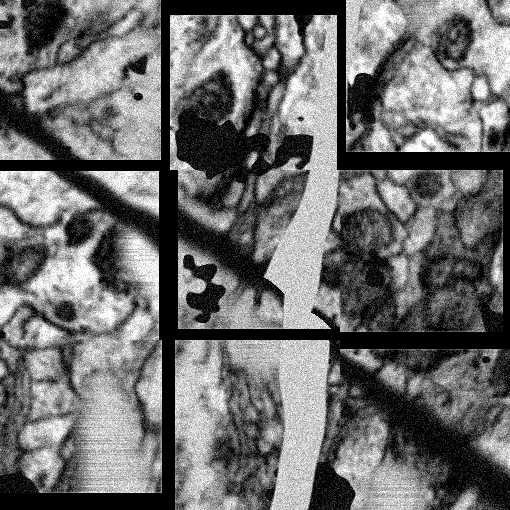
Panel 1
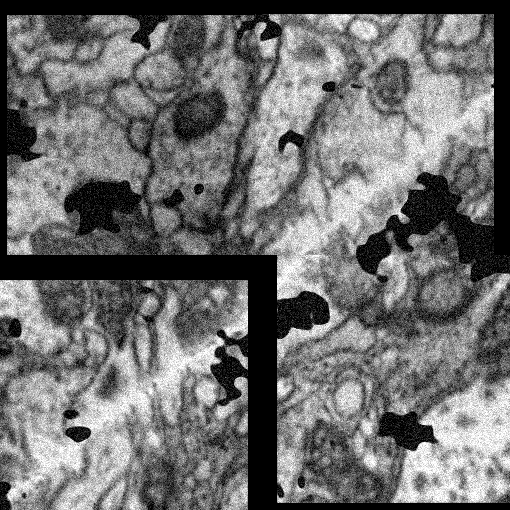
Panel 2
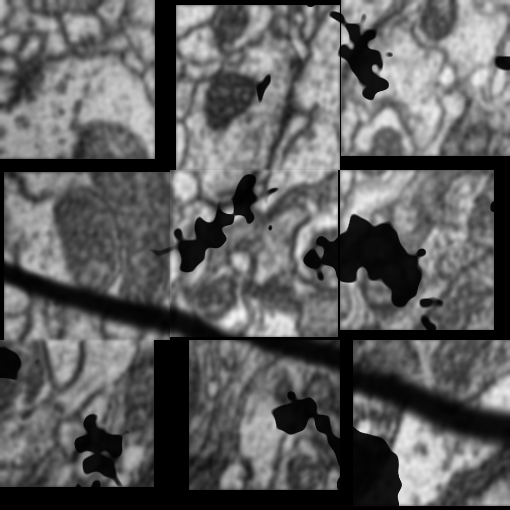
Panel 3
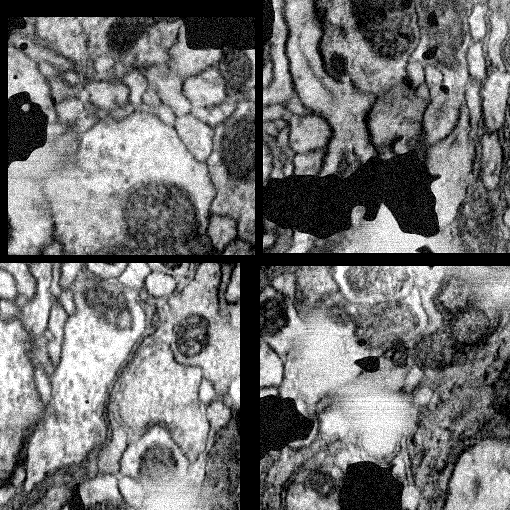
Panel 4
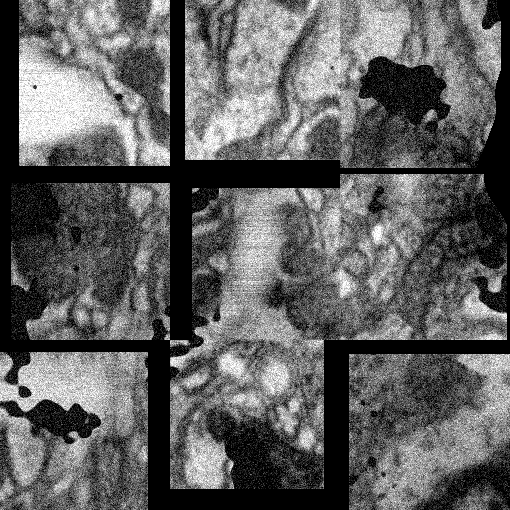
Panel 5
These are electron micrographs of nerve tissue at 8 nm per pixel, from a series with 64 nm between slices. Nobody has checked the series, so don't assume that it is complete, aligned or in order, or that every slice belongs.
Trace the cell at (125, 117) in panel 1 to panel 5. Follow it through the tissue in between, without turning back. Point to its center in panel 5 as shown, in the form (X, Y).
(53, 2)

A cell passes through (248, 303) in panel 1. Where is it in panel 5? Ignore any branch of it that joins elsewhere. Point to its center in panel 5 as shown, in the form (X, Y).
(126, 426)

